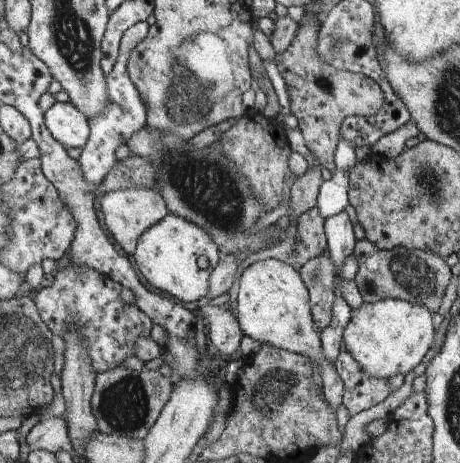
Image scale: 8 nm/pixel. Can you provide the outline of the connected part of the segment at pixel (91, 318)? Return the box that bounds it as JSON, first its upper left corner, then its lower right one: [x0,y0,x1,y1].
[33,264,156,373]

